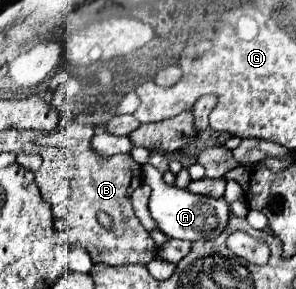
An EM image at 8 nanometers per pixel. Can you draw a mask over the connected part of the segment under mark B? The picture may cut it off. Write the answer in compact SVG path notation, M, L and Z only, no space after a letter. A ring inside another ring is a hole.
M61 124L65 128L65 146L39 146L35 144L35 138L27 138L27 152L43 156L41 168L35 172L35 180L41 188L43 198L51 204L53 216L57 220L65 222L65 233L70 244L79 244L89 252L95 264L149 264L153 258L157 258L157 244L149 236L149 232L141 226L137 220L133 206L131 206L131 194L141 184L141 166L129 156L129 154L115 154L107 160L99 160L93 156L81 156L81 148L91 148L91 138L95 134L93 124ZM105 212L111 216L113 224L111 228L105 228L99 224L97 216ZM123 216L129 218L127 224L123 224Z

